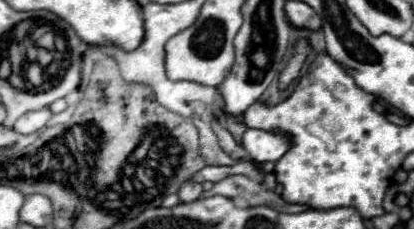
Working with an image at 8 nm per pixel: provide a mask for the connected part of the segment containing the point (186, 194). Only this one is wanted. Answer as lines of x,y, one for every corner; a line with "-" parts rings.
187,181
187,183
183,183
183,187
179,189
177,195
179,195
179,201
181,201
181,203
191,203
191,201
199,199
201,193
203,193
203,189
201,189
199,183
191,183
191,181

